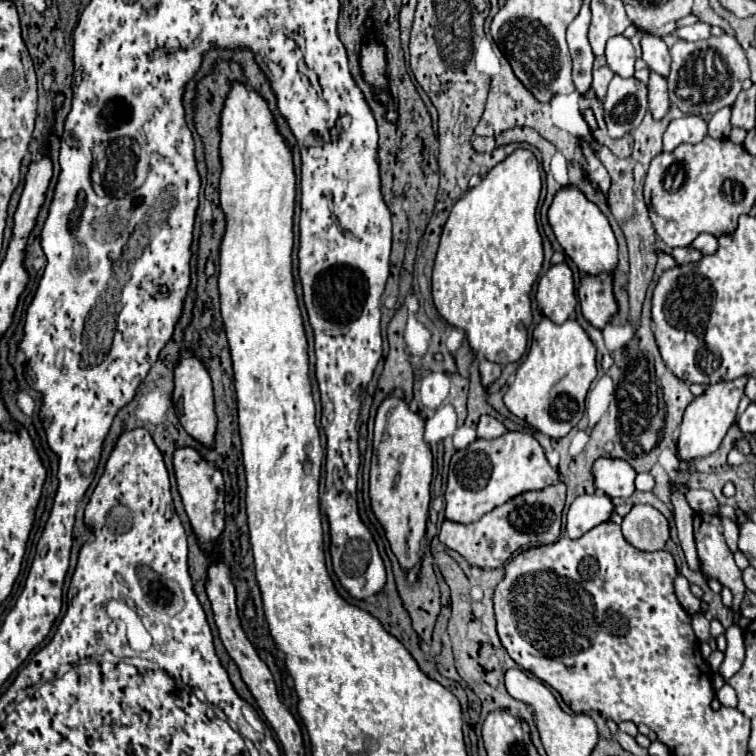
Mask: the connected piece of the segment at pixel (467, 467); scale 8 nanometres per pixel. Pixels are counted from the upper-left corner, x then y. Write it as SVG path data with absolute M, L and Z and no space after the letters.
M506 432L494 440L478 438L470 446L458 450L450 460L448 486L444 494L446 518L470 524L518 494L542 490L558 482L558 472L548 464L544 450L534 436L524 432Z

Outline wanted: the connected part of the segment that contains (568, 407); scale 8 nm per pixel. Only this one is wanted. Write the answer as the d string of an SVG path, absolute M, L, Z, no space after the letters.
M548 318L536 326L532 346L514 382L504 394L506 408L550 438L566 436L582 418L586 392L596 378L596 348L576 320L554 324Z

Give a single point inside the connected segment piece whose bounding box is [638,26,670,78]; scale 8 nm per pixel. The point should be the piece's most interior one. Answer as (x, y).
(654, 52)

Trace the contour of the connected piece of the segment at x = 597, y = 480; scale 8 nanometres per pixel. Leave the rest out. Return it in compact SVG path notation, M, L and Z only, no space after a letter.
M600 456L592 466L592 474L596 490L604 492L610 498L628 498L636 490L634 488L636 472L622 458Z

